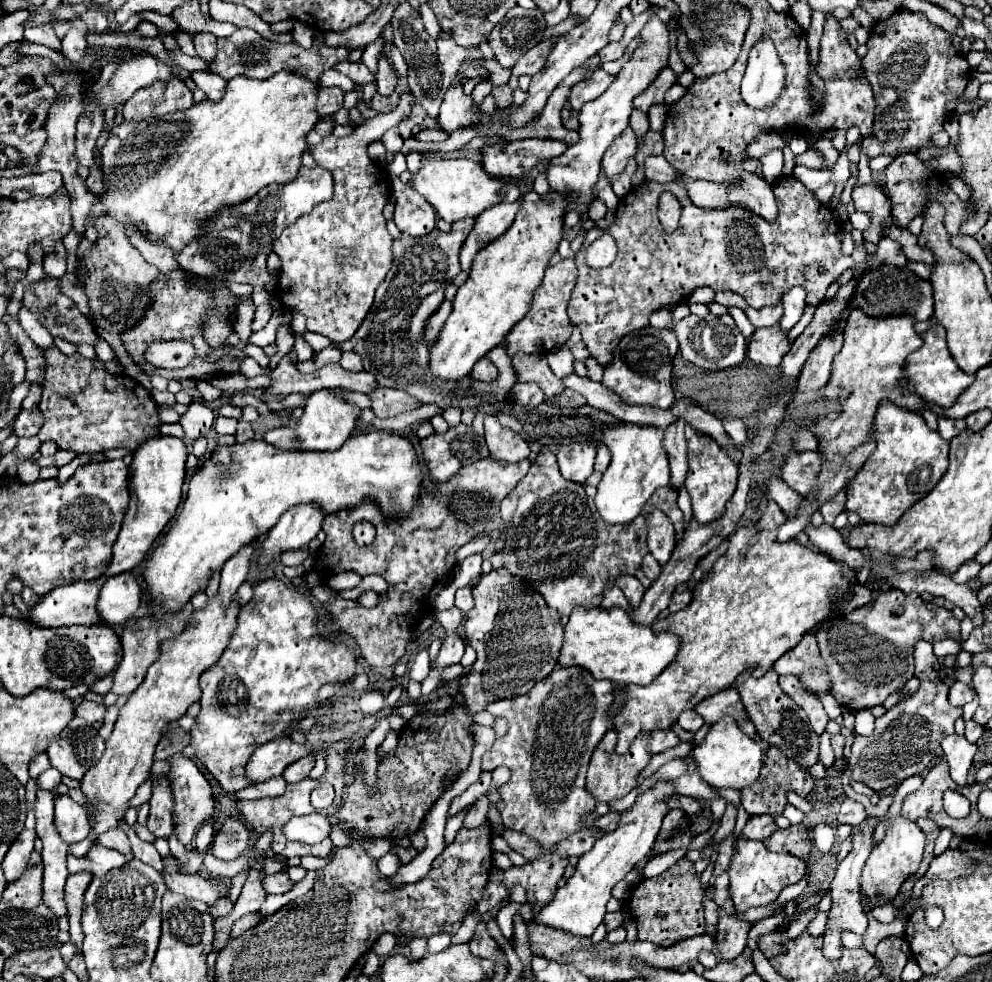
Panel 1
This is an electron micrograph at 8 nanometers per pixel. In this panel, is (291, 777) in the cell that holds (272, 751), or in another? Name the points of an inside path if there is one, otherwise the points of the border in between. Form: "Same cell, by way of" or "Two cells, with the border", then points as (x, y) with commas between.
Two cells, with the border (282, 776), (284, 769), (287, 769), (288, 765), (291, 765), (294, 761), (300, 760), (300, 757), (305, 757), (311, 754)

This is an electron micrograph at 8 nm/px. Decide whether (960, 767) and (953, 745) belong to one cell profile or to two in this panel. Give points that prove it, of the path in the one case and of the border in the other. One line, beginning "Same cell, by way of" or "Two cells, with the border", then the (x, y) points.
Same cell, by way of (958, 756)

